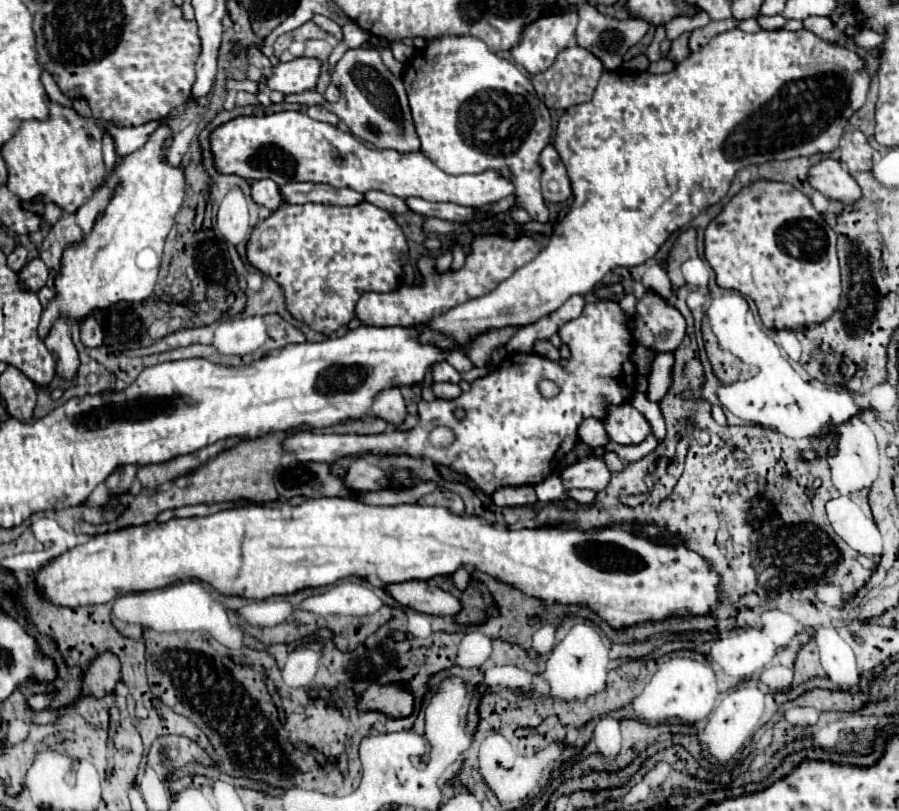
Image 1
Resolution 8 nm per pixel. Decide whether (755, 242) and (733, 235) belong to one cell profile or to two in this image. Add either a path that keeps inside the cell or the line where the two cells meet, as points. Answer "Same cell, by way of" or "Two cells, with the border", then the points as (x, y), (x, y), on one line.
Same cell, by way of (746, 230)

